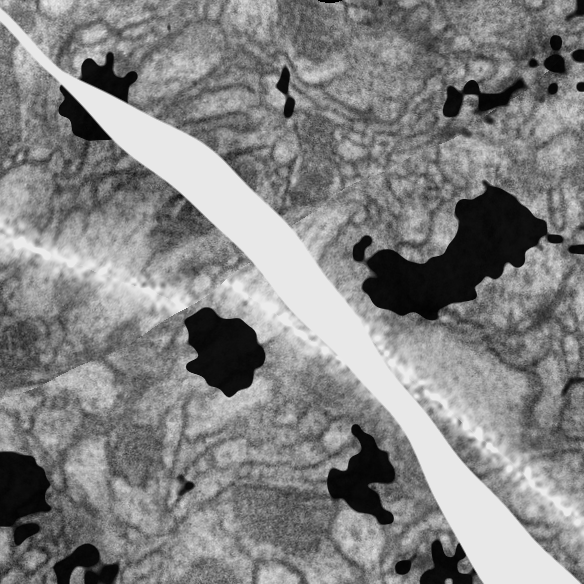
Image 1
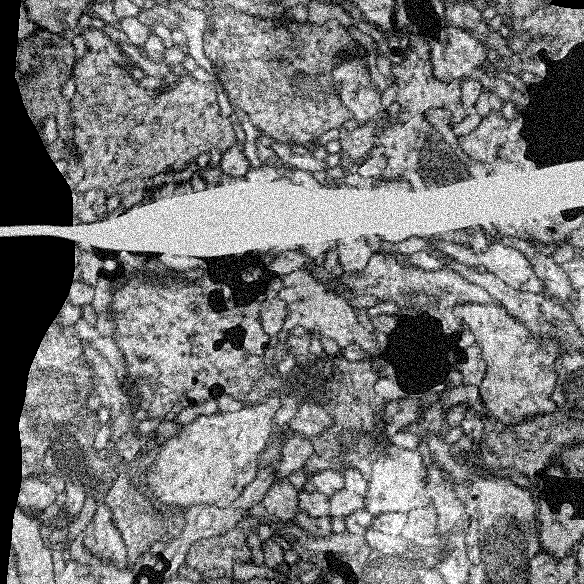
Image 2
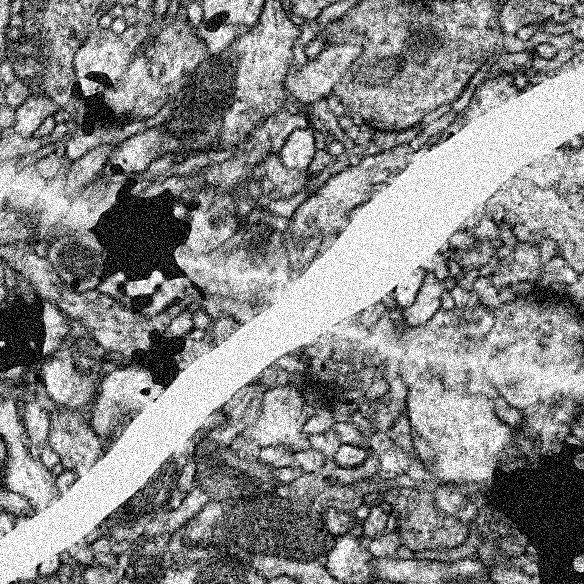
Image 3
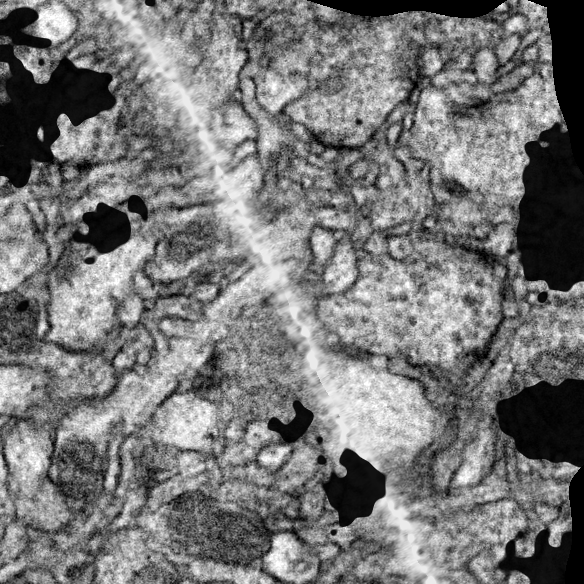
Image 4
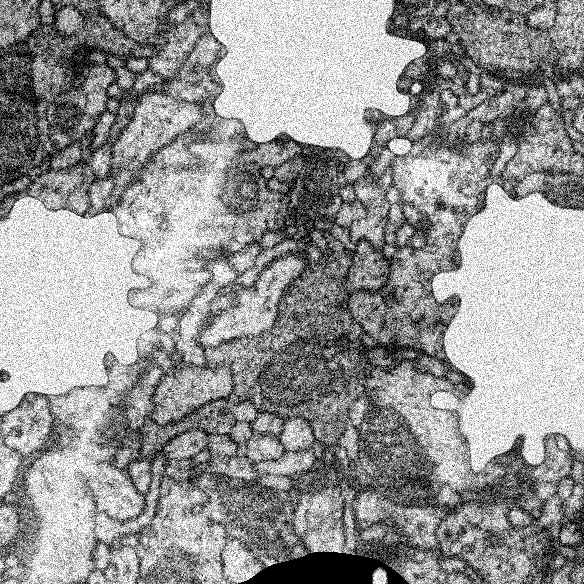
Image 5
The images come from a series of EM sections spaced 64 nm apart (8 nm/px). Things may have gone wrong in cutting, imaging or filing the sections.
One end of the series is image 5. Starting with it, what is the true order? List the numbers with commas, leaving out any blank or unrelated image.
5, 1, 4, 2, 3

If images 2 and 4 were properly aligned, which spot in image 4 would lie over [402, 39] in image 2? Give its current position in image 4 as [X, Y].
[240, 25]

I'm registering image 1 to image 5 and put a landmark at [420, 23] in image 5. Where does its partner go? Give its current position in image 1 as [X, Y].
[401, 13]

